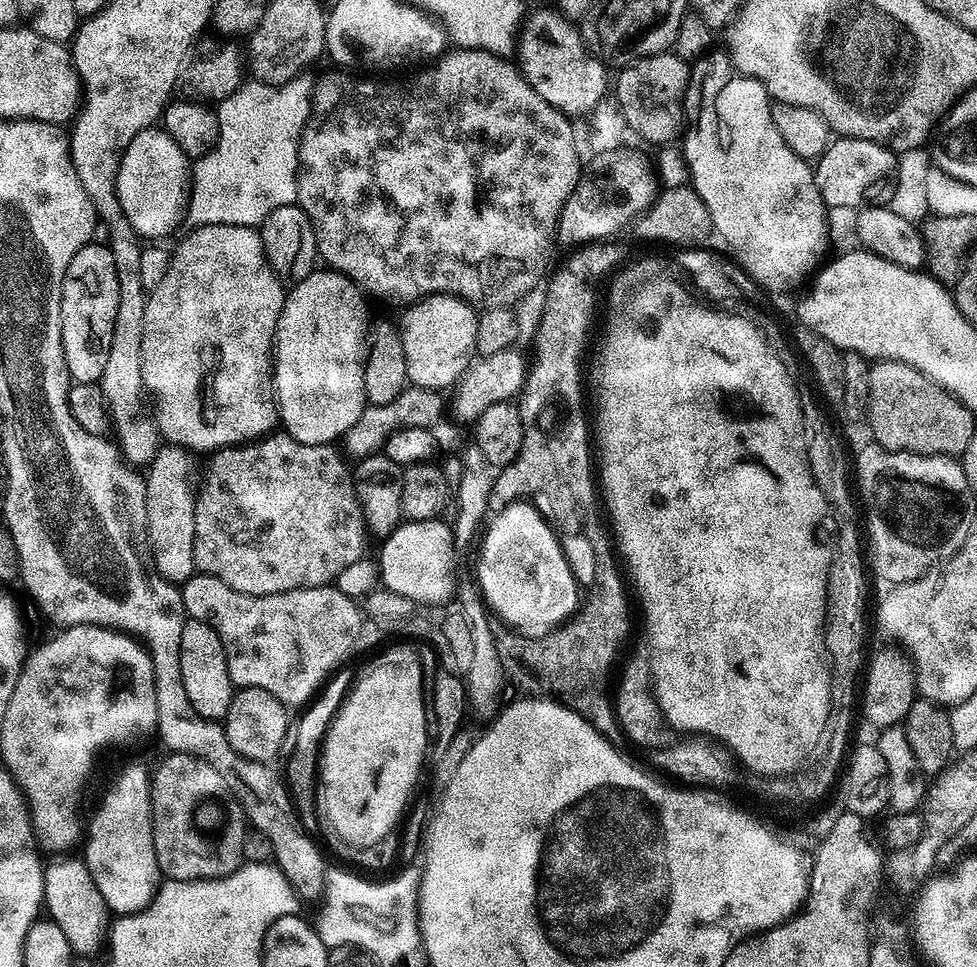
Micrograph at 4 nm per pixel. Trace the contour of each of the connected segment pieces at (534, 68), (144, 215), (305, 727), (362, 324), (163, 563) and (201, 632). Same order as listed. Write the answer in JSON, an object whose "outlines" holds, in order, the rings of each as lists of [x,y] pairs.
{"outlines":[[[[540,8],[523,17],[514,52],[517,57],[520,55],[518,67],[528,85],[542,94],[550,106],[569,118],[577,118],[605,99],[604,91],[607,88],[609,91],[610,76],[604,73],[605,65],[588,51],[579,27],[563,12],[552,8]]],[[[153,126],[142,130],[130,142],[130,146],[124,151],[124,157],[120,160],[120,169],[116,179],[118,190],[118,202],[122,202],[122,210],[126,218],[130,218],[130,226],[135,230],[137,236],[168,236],[181,223],[186,220],[186,209],[190,195],[190,161],[188,156],[170,138],[170,134],[164,132],[163,127]]],[[[344,666],[337,669],[331,675],[331,678],[325,683],[321,692],[315,697],[315,700],[304,710],[306,711],[301,718],[297,728],[295,725],[292,736],[292,752],[286,764],[286,788],[289,793],[290,802],[300,819],[300,825],[303,830],[309,834],[316,833],[318,828],[318,771],[321,761],[321,752],[323,739],[327,735],[328,727],[333,717],[338,713],[343,704],[345,696],[348,694],[354,675]]],[[[313,270],[310,275],[301,280],[295,281],[287,289],[282,314],[278,318],[276,327],[276,339],[274,341],[274,395],[276,397],[276,406],[278,409],[278,420],[282,425],[283,431],[289,436],[293,436],[298,442],[307,444],[332,444],[339,441],[362,418],[366,407],[364,399],[364,363],[368,357],[368,346],[370,343],[370,324],[368,328],[368,304],[365,293],[360,285],[356,284],[348,276],[343,276],[340,272],[331,270]]],[[[164,446],[157,451],[155,458],[153,458],[151,464],[147,465],[146,475],[144,476],[144,489],[146,490],[146,522],[148,523],[148,546],[150,549],[151,563],[155,564],[157,572],[163,580],[168,581],[170,584],[182,586],[189,578],[196,572],[196,563],[194,562],[194,506],[196,500],[194,497],[194,488],[188,485],[188,475],[192,472],[192,460],[189,449],[178,448],[175,446]]],[[[185,619],[182,626],[180,665],[182,686],[186,686],[186,698],[190,698],[190,706],[194,706],[194,710],[202,718],[223,721],[234,695],[234,685],[230,678],[230,670],[226,666],[226,654],[222,642],[216,631],[206,622]]]]}

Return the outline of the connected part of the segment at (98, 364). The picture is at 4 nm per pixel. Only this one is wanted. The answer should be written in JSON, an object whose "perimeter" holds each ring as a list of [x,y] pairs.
{"perimeter":[[[104,242],[82,246],[70,260],[70,266],[66,266],[66,278],[62,282],[62,346],[69,377],[75,383],[94,384],[102,378],[106,357],[110,355],[110,338],[114,338],[114,314],[118,314],[118,270],[114,266],[114,254]]]}

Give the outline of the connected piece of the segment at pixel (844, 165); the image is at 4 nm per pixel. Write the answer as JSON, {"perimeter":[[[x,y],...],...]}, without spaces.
{"perimeter":[[[853,136],[833,139],[814,166],[820,196],[828,208],[846,206],[859,210],[869,206],[891,205],[892,195],[896,192],[896,160],[897,153],[883,144]]]}

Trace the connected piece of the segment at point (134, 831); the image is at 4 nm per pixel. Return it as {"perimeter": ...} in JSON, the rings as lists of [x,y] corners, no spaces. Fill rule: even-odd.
{"perimeter":[[[128,768],[117,778],[92,821],[87,821],[83,848],[84,865],[90,870],[90,878],[94,878],[94,886],[98,886],[98,894],[108,904],[109,913],[128,916],[151,904],[162,883],[162,873],[154,854],[152,793],[147,771]]]}

